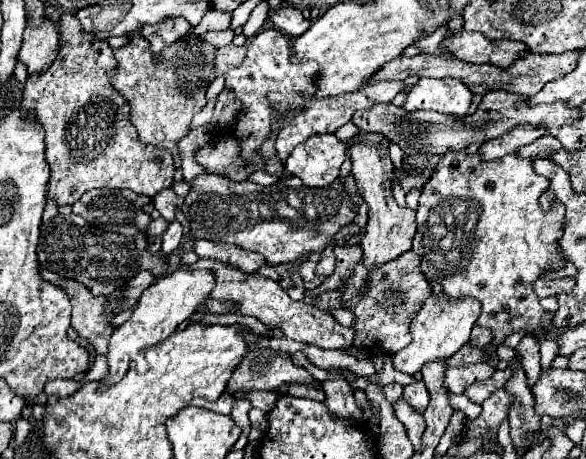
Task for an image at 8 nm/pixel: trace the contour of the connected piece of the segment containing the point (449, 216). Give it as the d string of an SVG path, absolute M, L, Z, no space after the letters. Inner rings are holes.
M445 152L435 170L435 176L423 188L417 208L417 234L413 240L413 252L421 258L421 270L427 280L439 280L443 292L449 298L471 296L483 304L479 326L493 330L493 344L501 344L509 334L527 330L537 338L539 322L545 308L533 292L533 282L541 278L547 266L559 268L563 256L557 248L557 238L561 236L561 224L565 216L563 204L551 204L551 210L543 210L539 198L547 192L549 180L533 170L531 158L519 158L517 154L507 154L499 160L481 160L475 152L467 156L461 152Z

